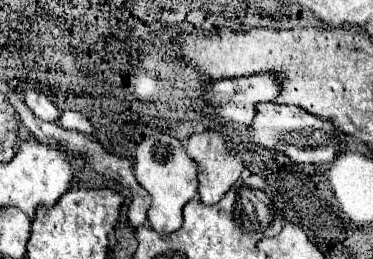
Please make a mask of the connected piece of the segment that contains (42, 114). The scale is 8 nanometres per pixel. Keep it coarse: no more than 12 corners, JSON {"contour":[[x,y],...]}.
{"contour":[[30,91],[30,109],[56,123],[60,109],[52,95]]}

